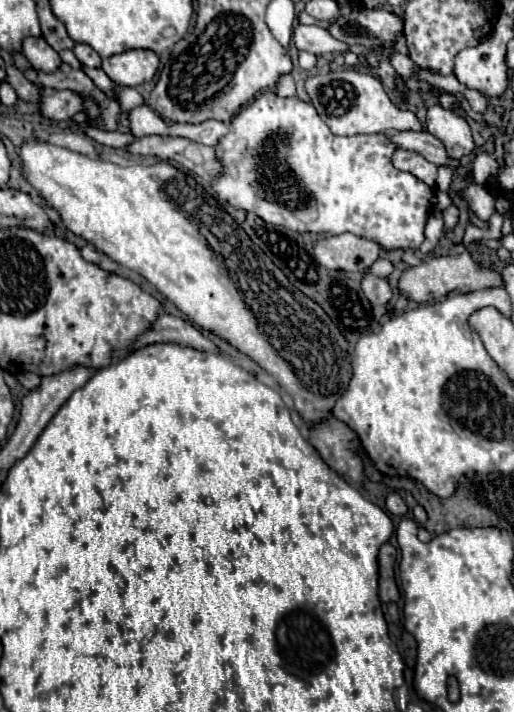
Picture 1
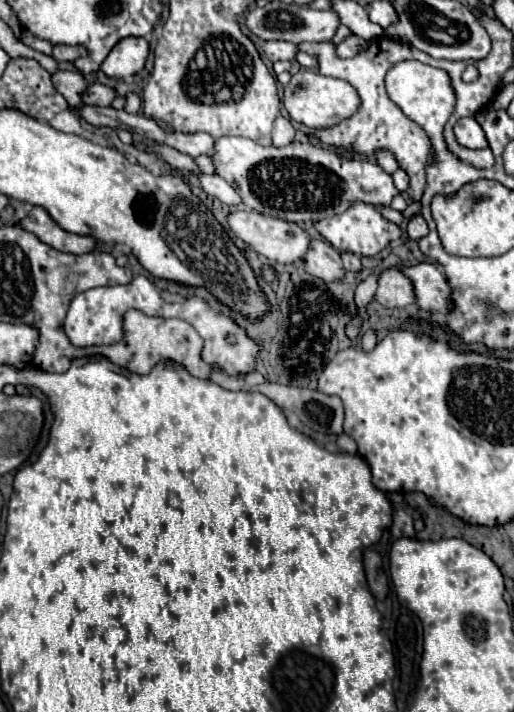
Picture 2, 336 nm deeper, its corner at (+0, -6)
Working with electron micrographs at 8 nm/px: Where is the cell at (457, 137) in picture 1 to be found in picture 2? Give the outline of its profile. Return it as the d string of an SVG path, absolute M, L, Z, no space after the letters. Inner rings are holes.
M474 117L458 119L454 125L454 135L462 147L468 147L468 149L486 149L488 147L484 131Z

